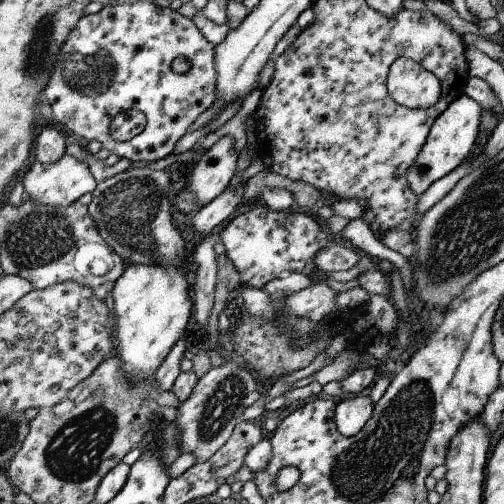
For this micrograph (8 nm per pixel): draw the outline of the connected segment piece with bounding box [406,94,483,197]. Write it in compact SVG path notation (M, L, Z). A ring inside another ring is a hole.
M468 95L453 100L440 116L436 117L430 127L420 154L407 170L406 176L409 187L419 197L428 187L439 178L458 168L470 156L479 133L479 124L483 108Z

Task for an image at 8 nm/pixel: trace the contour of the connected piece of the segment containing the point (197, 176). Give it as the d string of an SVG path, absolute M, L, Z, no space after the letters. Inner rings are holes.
M223 136L204 151L191 172L190 189L197 196L197 205L206 206L229 186L236 172L236 161L234 139L230 136Z

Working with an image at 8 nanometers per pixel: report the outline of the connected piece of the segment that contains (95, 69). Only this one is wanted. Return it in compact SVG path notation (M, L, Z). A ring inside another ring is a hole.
M148 1L106 5L99 12L82 16L56 53L56 60L43 90L52 108L52 123L64 126L82 143L97 140L111 154L128 158L132 162L148 163L166 158L196 118L215 102L217 72L214 51L215 46L204 38L192 19L170 7L160 7L156 2ZM180 56L191 63L189 70L184 73L176 73L172 69L172 61ZM128 109L144 113L146 126L134 138L116 141L111 136L109 126L117 114Z

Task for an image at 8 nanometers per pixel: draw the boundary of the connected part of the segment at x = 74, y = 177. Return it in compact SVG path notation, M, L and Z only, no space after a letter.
M64 153L53 163L35 161L24 176L23 190L30 195L35 203L44 203L45 206L57 207L69 205L79 200L82 195L91 193L97 185L92 171L84 161L79 161L74 155Z

